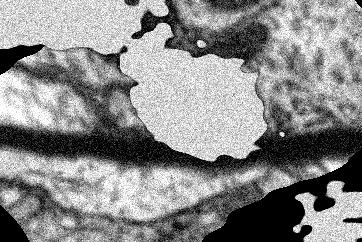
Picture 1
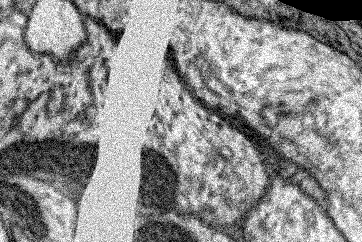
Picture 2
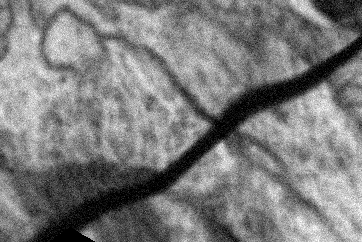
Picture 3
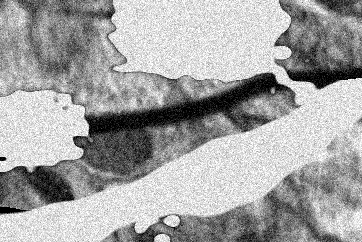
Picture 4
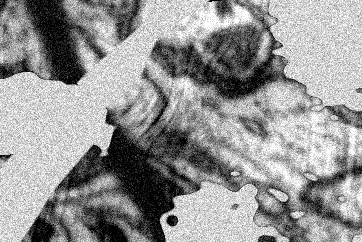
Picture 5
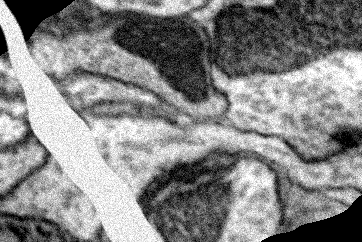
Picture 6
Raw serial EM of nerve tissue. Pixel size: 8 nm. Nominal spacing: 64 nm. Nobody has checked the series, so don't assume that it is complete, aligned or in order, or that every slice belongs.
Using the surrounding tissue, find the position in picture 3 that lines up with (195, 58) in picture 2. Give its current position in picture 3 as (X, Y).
(196, 72)

